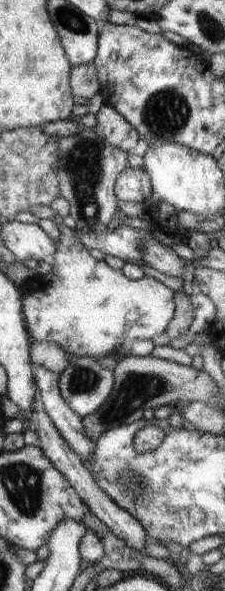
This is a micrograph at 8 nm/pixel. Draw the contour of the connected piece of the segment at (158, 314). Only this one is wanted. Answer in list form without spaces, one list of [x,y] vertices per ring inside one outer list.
[[[63,217],[52,219],[59,225],[60,240],[51,258],[53,265],[48,274],[38,274],[21,288],[22,315],[32,341],[54,341],[64,349],[68,359],[88,357],[94,360],[108,357],[123,343],[135,339],[154,339],[166,331],[175,314],[174,292],[154,277],[132,279],[120,270],[113,269],[105,261],[98,261],[89,253],[89,248],[80,243],[77,233],[63,222]]]

